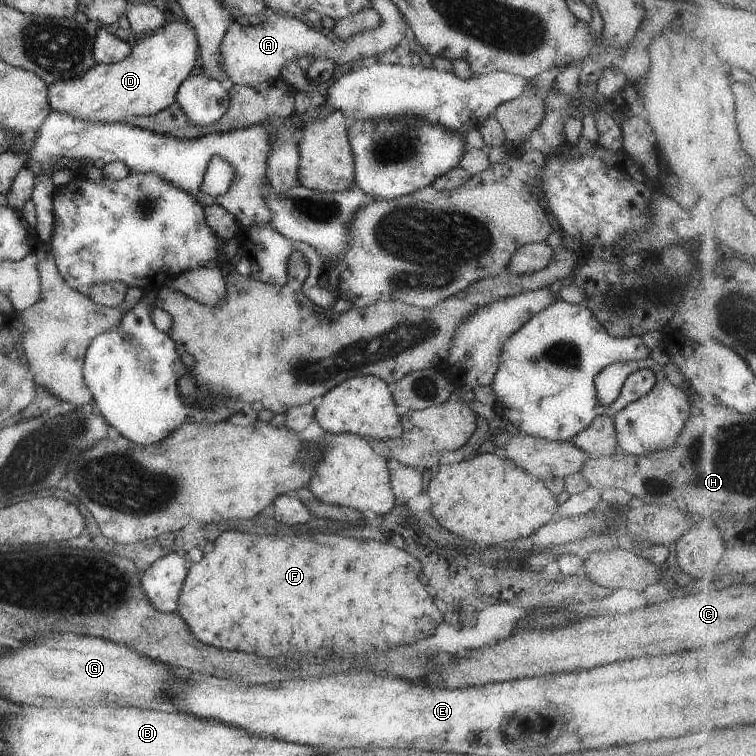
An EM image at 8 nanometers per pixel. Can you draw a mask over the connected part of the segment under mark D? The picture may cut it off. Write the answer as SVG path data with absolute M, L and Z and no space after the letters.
M170 14L161 32L139 38L131 52L119 62L103 66L95 63L80 77L51 83L47 88L48 106L86 123L117 123L130 116L149 116L169 106L177 89L195 64L198 42L194 28L185 16Z

